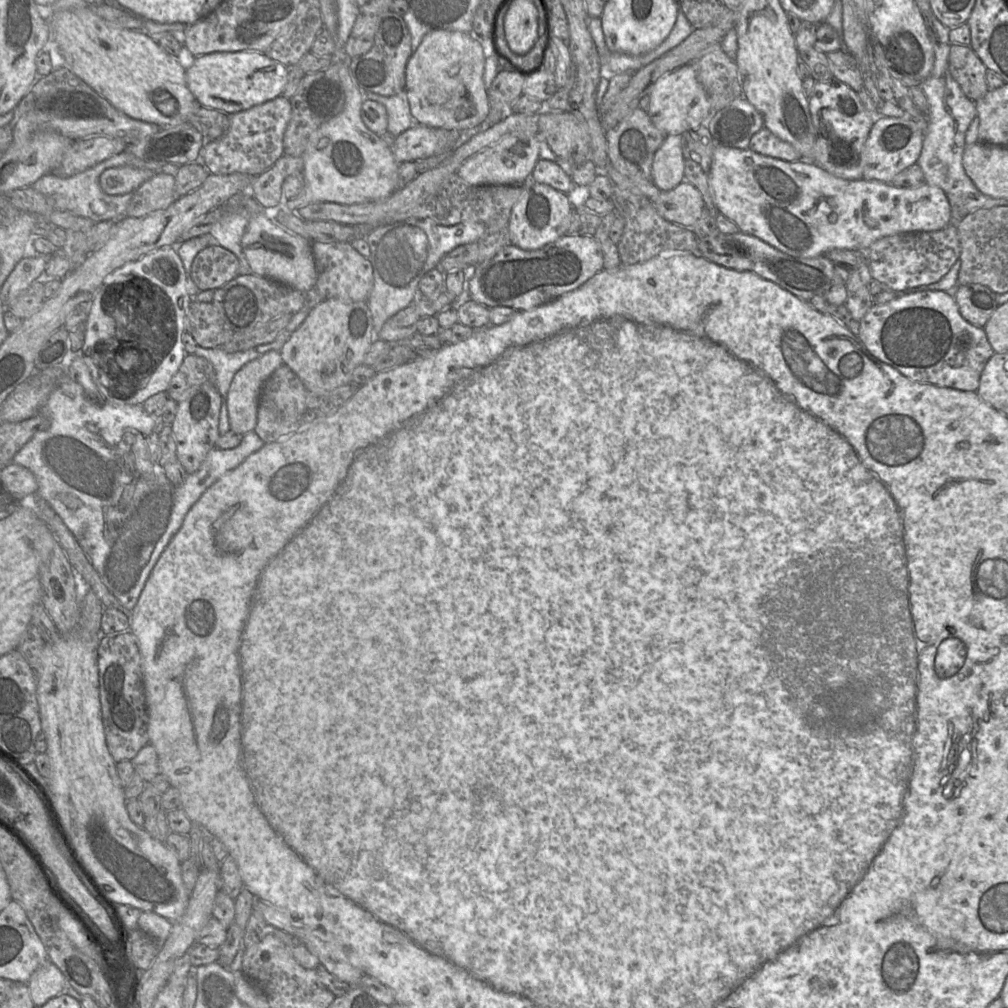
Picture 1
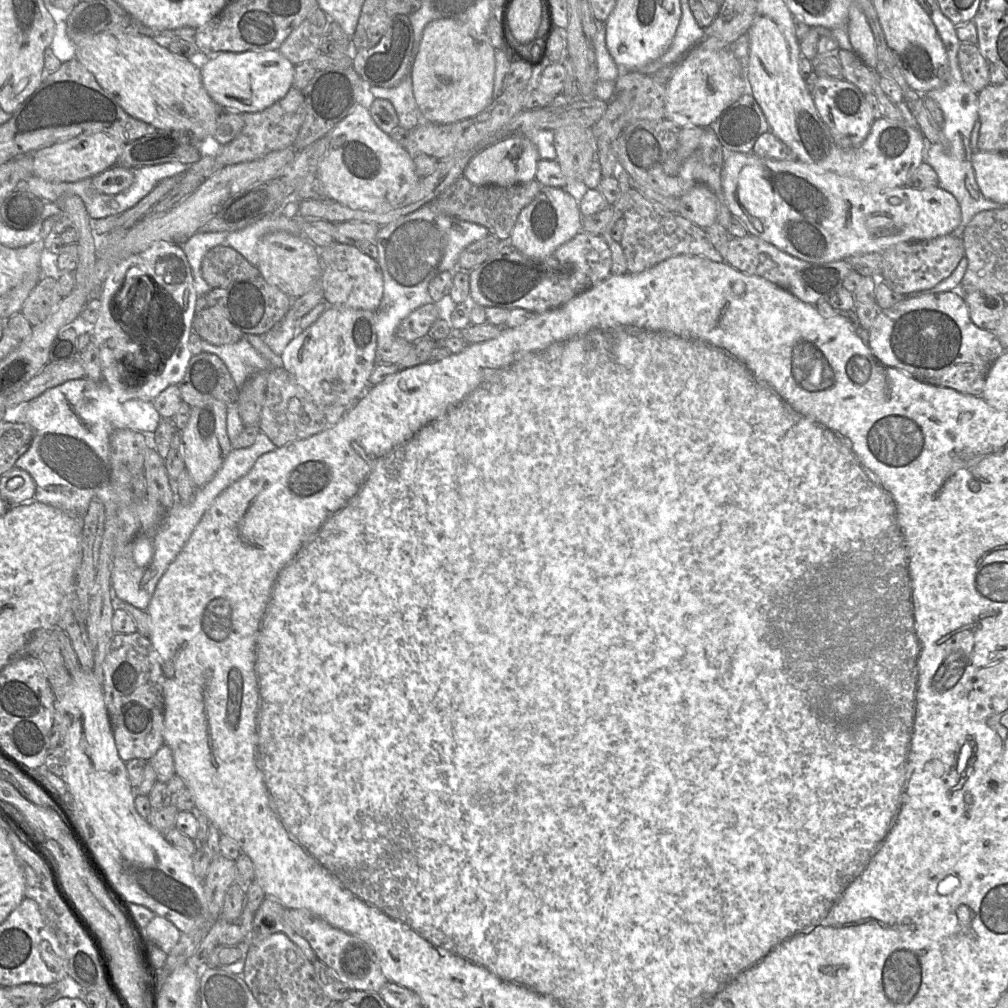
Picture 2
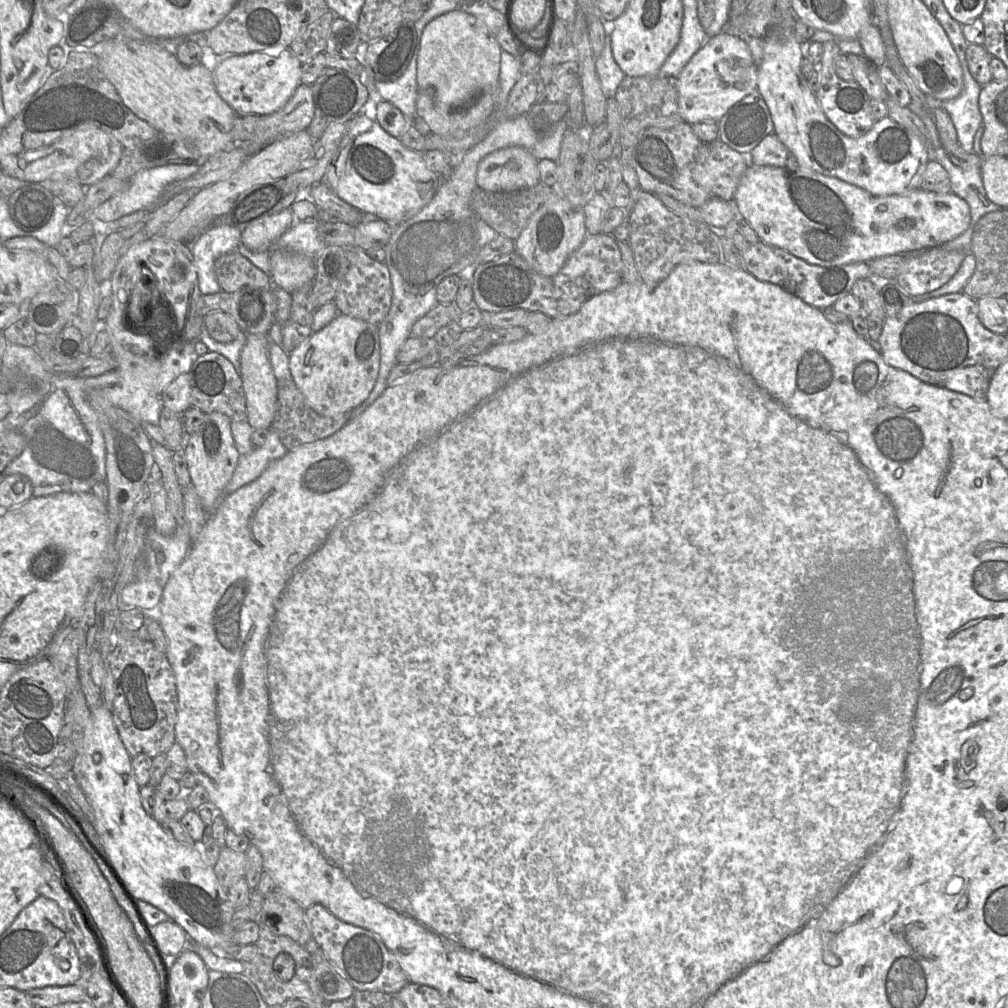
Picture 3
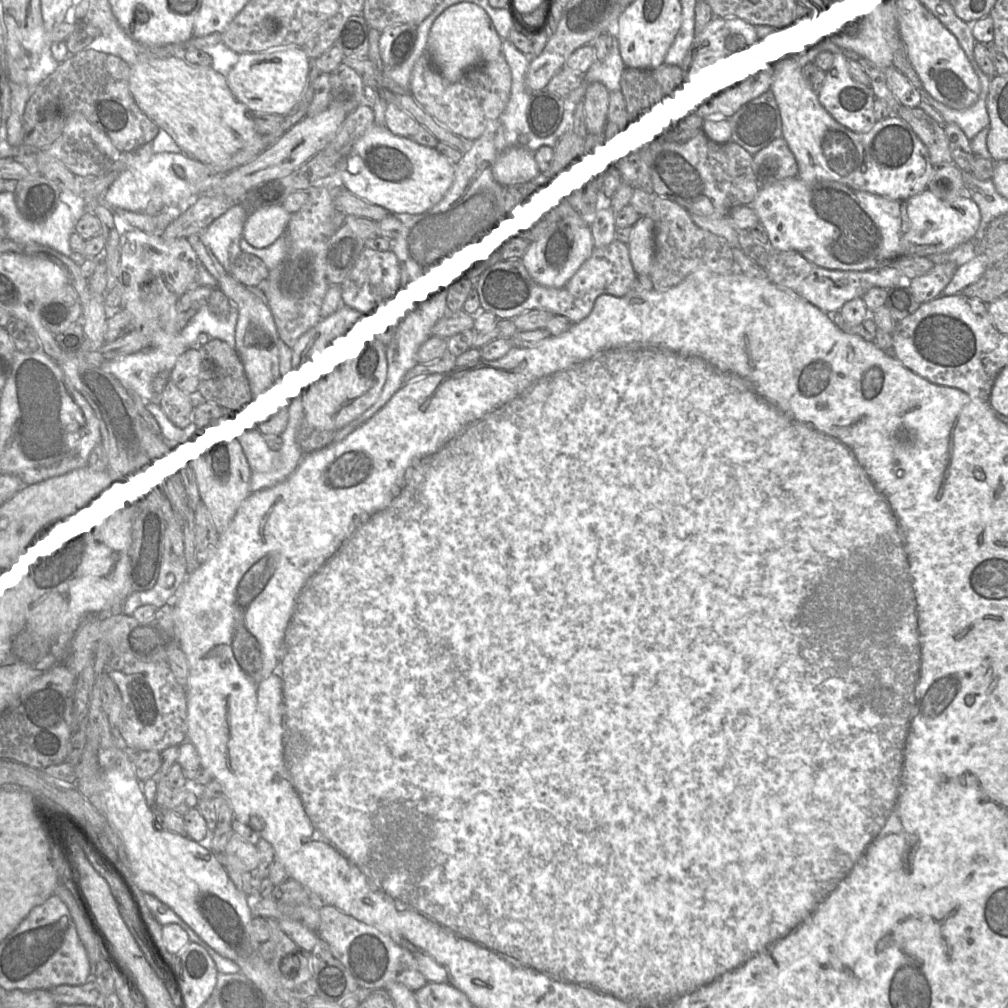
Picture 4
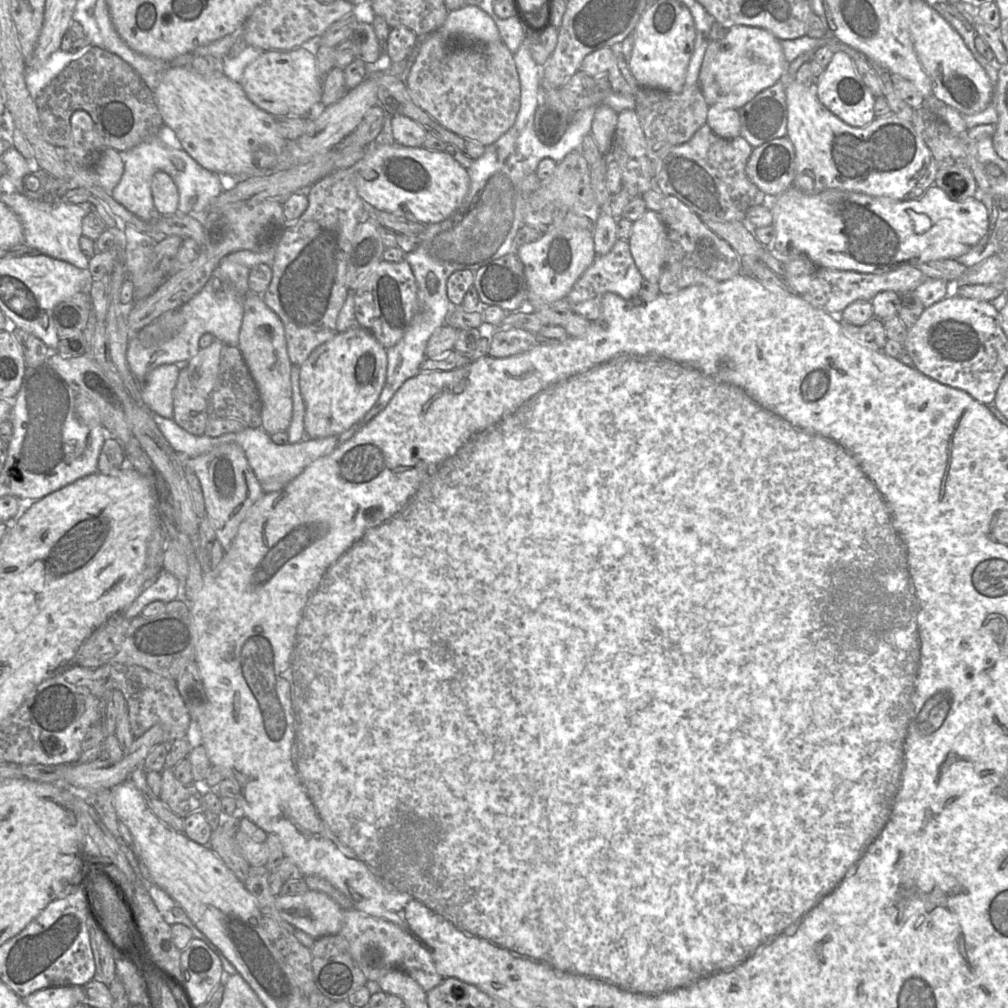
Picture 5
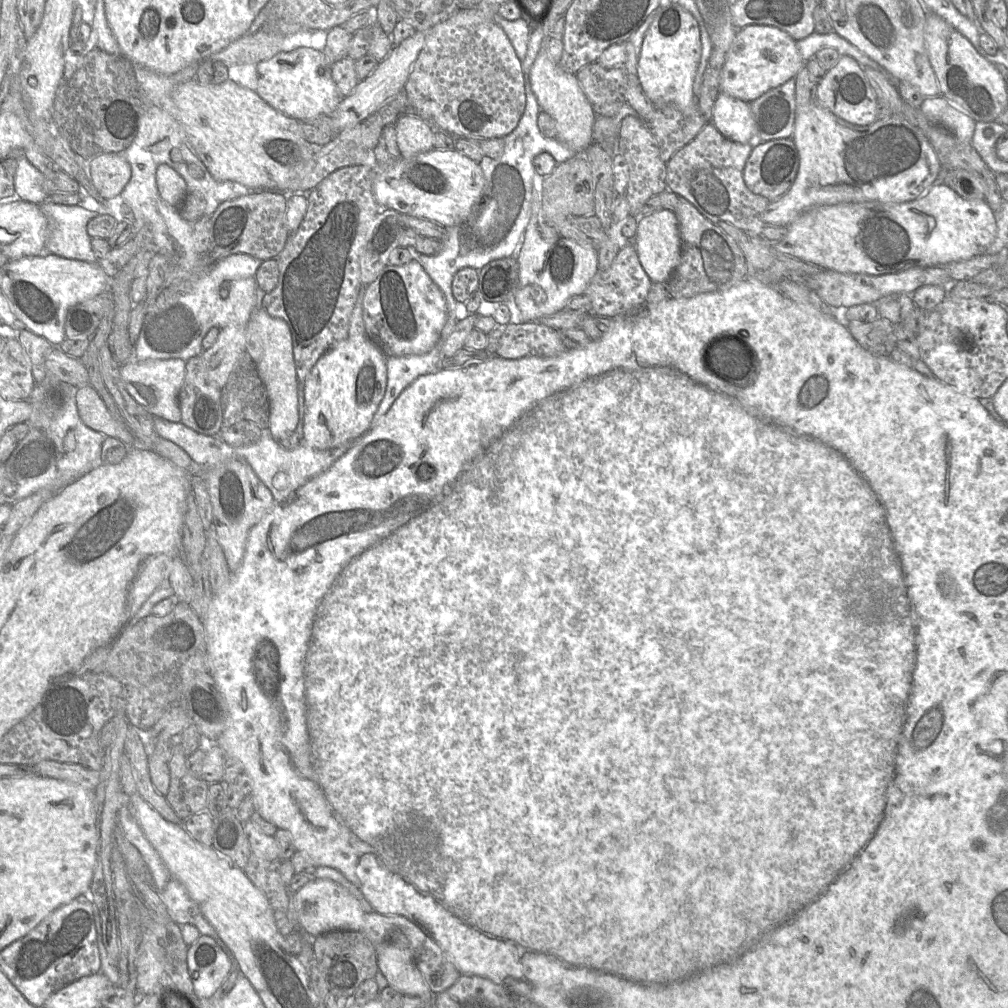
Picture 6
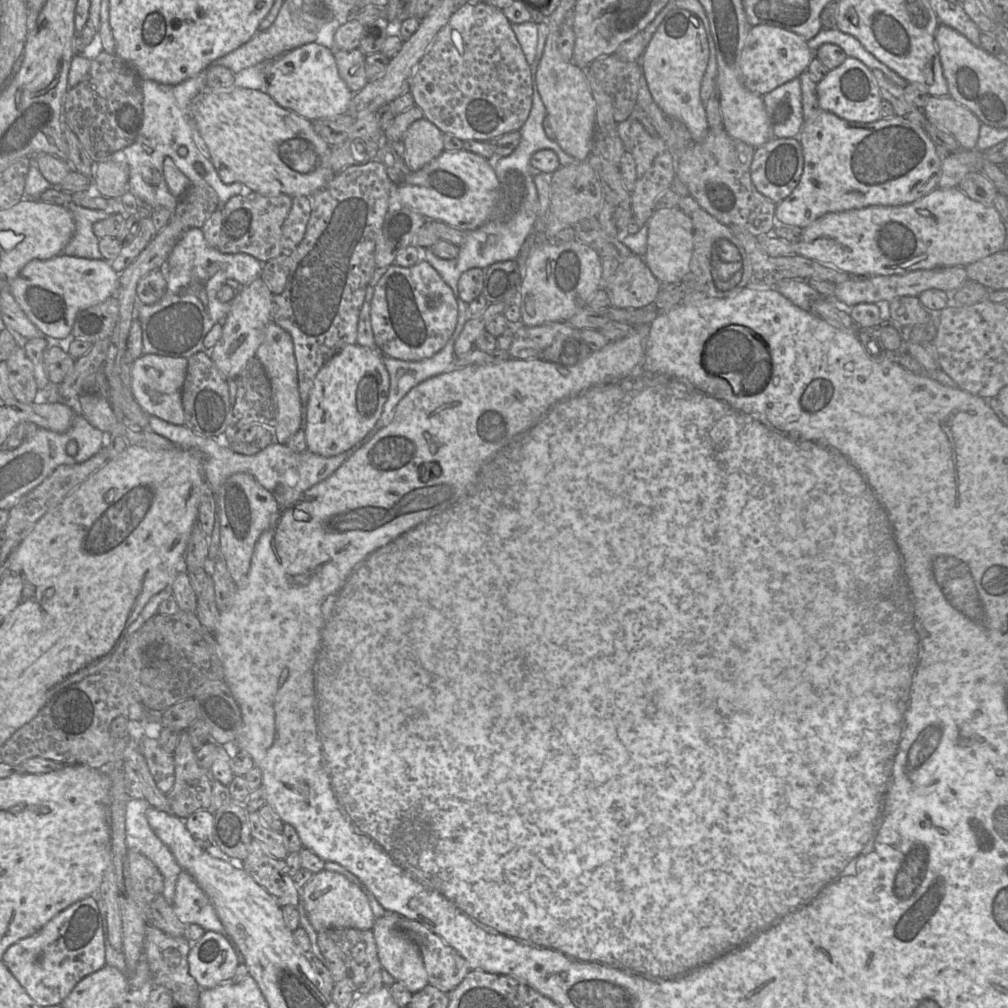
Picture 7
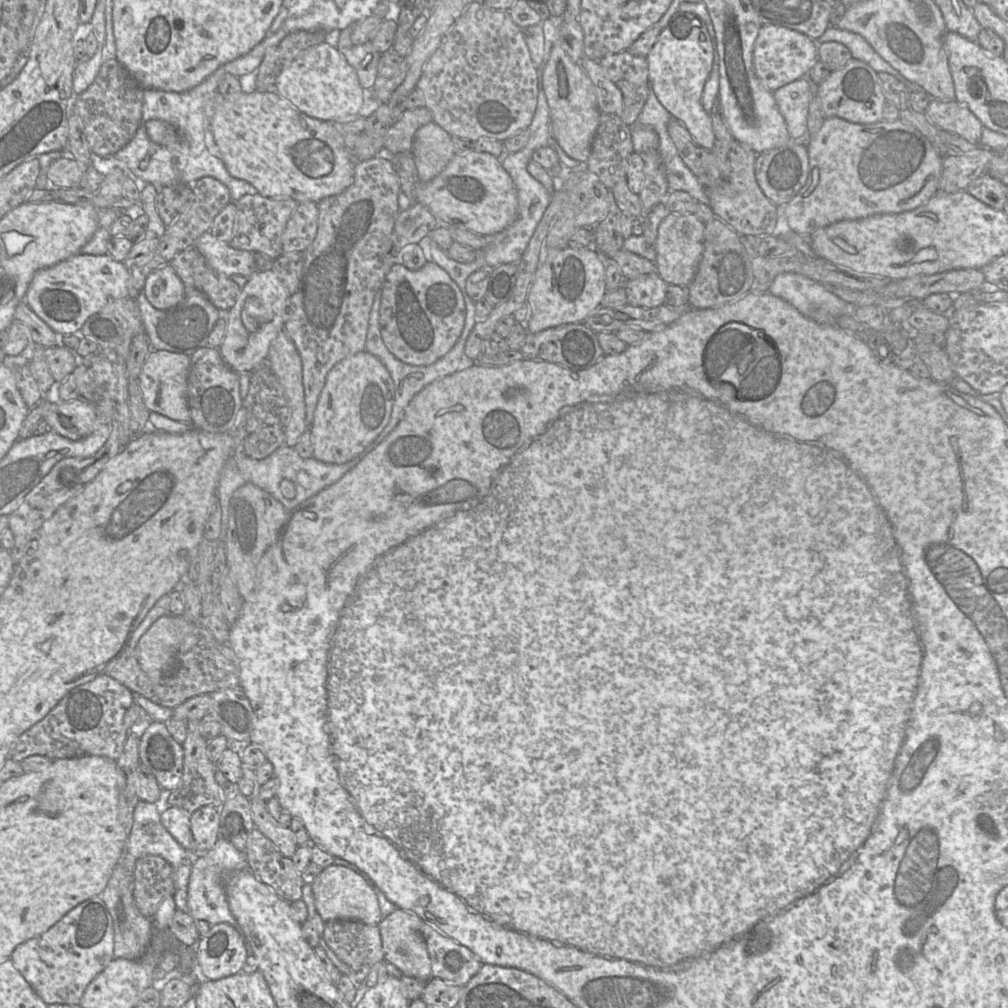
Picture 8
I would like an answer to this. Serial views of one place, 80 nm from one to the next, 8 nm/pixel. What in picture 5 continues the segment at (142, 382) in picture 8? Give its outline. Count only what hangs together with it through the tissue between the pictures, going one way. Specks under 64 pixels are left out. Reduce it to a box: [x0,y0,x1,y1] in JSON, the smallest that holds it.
[141,364,181,419]

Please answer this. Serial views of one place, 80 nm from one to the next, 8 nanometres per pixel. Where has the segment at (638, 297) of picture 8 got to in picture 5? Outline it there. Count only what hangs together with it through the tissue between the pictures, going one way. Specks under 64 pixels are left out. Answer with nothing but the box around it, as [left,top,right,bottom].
[565,239,643,322]

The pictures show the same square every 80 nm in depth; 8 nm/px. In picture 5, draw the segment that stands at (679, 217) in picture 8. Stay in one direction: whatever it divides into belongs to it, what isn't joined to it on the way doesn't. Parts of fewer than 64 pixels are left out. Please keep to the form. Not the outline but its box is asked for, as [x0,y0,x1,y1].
[628,210,669,283]

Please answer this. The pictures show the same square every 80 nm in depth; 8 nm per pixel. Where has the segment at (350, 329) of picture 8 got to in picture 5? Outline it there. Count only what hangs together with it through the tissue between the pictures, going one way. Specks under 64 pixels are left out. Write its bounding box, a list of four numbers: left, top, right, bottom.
[261,168,378,367]

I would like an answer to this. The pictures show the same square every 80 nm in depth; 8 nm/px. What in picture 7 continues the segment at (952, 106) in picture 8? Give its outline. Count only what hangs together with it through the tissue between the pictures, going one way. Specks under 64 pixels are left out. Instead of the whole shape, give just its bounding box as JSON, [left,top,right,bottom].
[923,96,981,150]

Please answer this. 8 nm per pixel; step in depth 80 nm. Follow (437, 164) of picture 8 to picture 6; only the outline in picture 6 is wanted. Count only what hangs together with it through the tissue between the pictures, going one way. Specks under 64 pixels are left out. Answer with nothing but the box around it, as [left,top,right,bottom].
[395,111,435,159]

